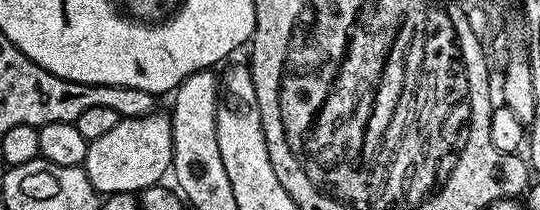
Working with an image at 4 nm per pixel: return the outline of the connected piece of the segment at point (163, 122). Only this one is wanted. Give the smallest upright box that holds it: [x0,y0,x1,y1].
[84,111,173,194]

